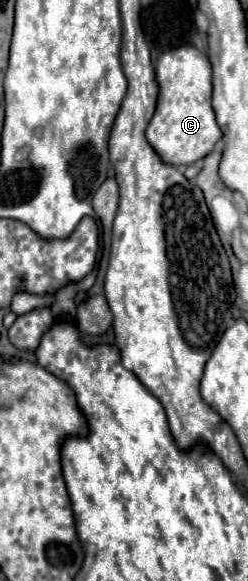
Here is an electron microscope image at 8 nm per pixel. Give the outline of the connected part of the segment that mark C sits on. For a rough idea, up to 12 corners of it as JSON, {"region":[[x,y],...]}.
{"region":[[165,52],[147,140],[165,164],[195,164],[221,138],[211,64]]}

